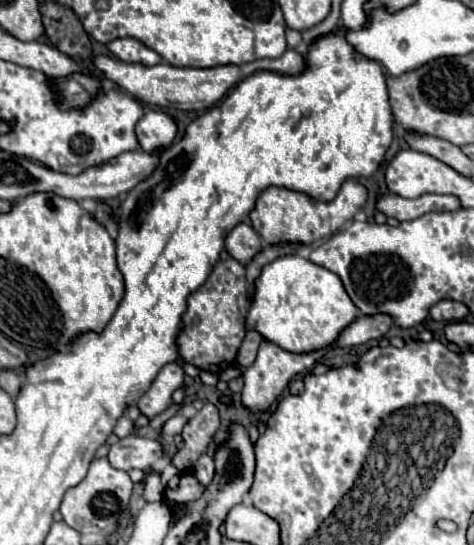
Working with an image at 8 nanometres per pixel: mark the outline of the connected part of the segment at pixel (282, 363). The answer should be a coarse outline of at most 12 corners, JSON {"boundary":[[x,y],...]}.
{"boundary":[[263,341],[245,369],[241,403],[263,413],[325,351],[289,353]]}

